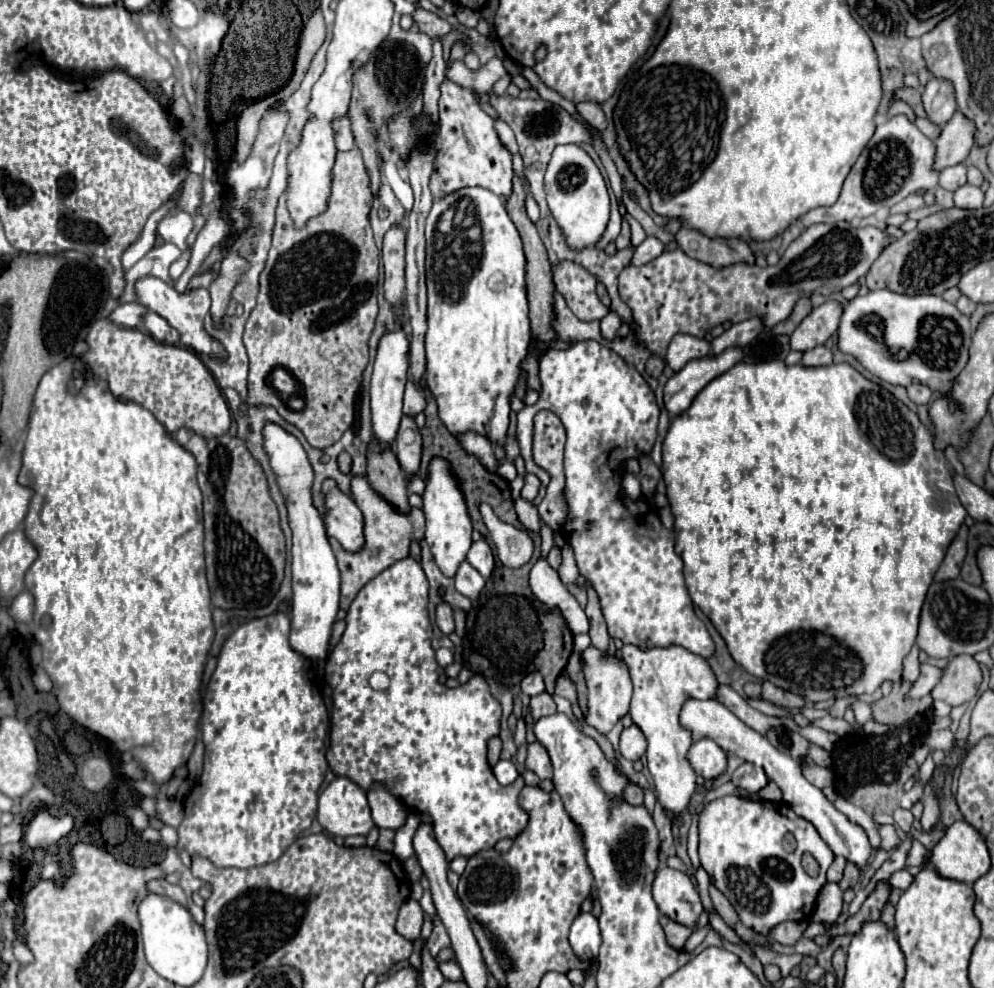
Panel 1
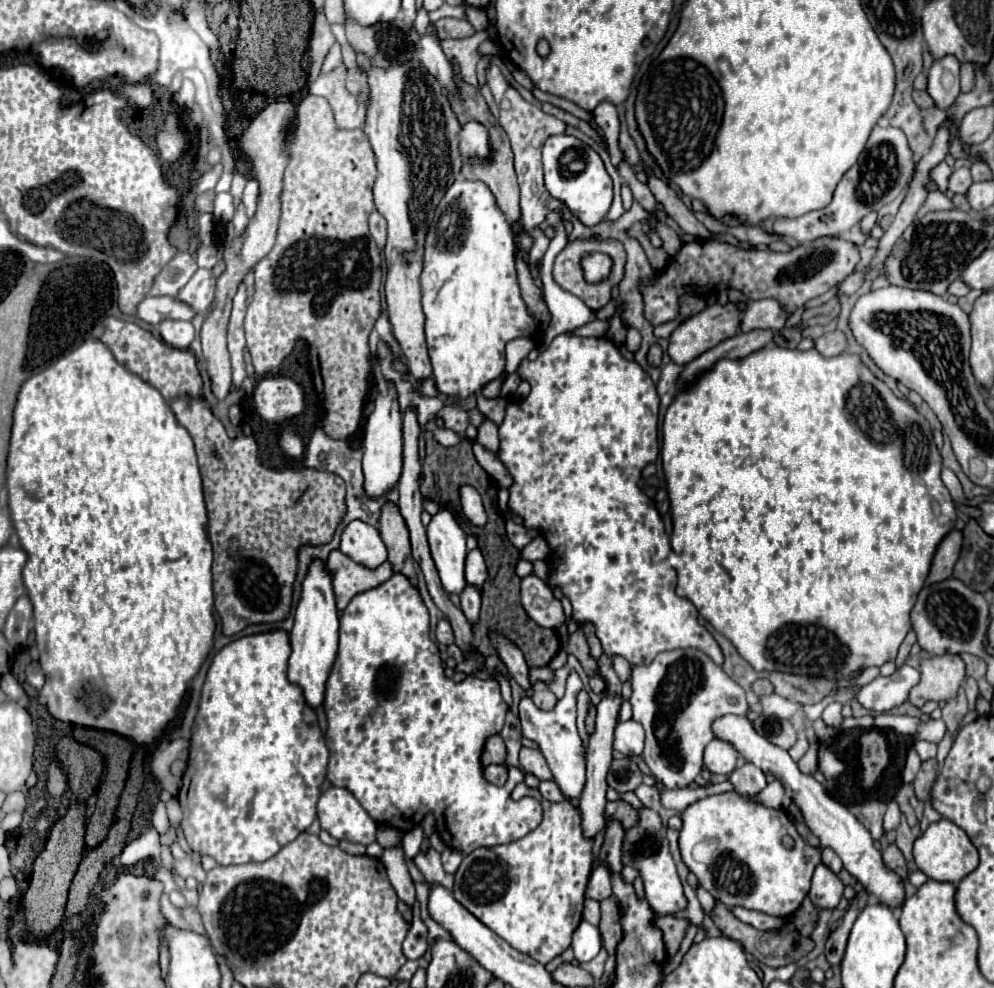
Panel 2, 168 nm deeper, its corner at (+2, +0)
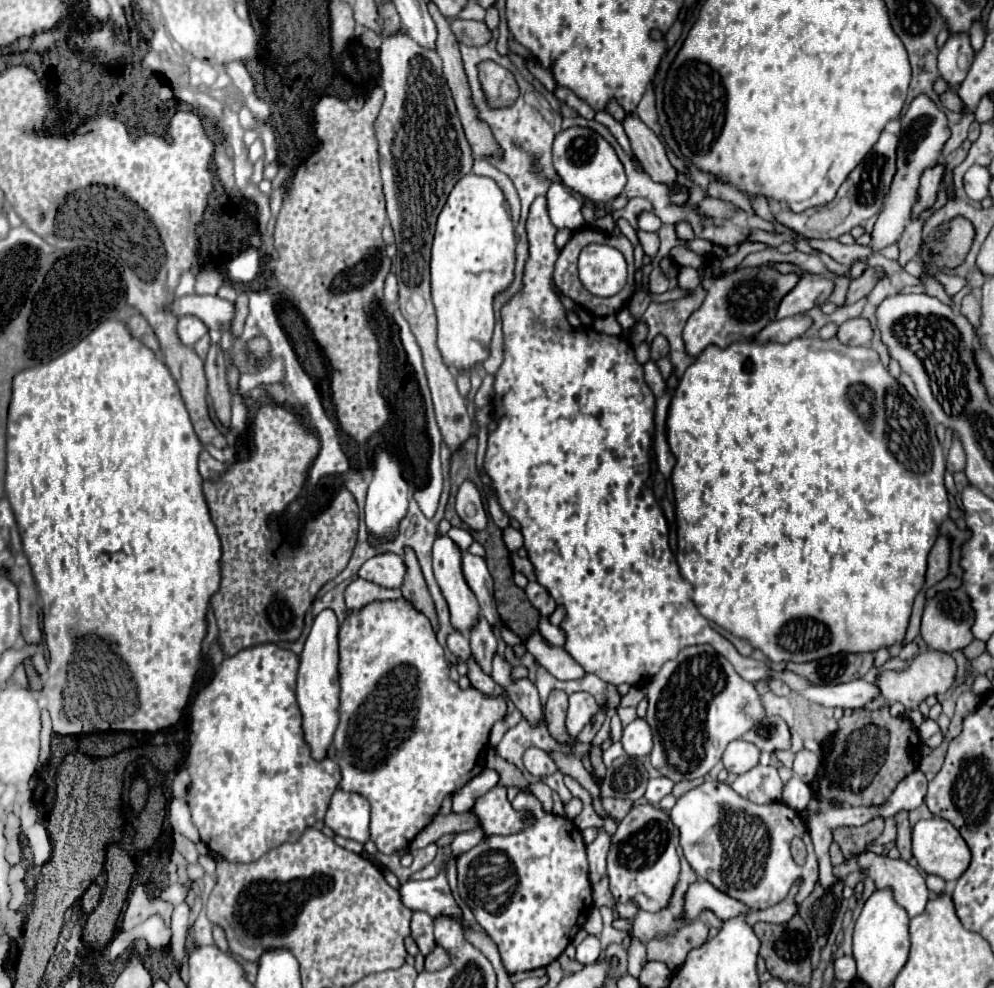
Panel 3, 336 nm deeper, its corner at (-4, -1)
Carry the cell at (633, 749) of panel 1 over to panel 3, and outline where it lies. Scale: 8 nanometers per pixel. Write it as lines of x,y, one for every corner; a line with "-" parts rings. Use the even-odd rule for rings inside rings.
635,719
623,729
621,737
623,749
631,757
645,757
653,749
653,739
651,739
651,729
645,723
645,719

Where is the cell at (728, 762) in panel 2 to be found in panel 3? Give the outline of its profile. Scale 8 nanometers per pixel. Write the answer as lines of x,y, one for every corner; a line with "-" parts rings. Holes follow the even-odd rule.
735,739
727,745
721,761
729,773
741,775
759,763
759,749
753,743

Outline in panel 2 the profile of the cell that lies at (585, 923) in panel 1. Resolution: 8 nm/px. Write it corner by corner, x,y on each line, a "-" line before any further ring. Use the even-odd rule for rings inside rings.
581,922
579,928
573,932
573,952
575,958
583,964
589,962
591,958
595,958
601,950
601,936
599,936
599,928
589,924
589,922

